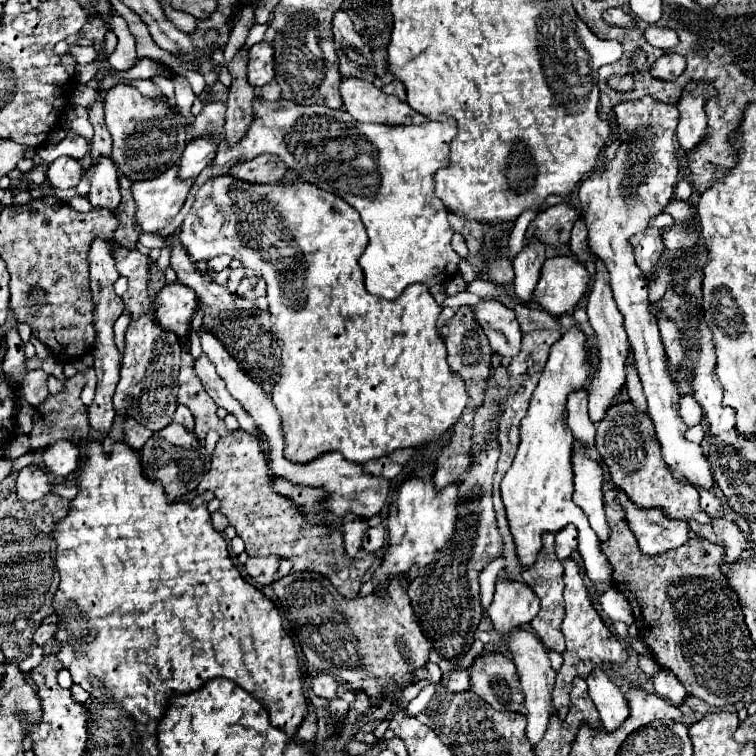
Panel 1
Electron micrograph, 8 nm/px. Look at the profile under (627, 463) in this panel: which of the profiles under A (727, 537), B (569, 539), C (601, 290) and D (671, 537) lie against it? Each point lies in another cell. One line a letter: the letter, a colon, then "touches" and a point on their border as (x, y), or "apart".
A: touches (700, 522)
B: apart
C: touches (611, 406)
D: touches (650, 509)

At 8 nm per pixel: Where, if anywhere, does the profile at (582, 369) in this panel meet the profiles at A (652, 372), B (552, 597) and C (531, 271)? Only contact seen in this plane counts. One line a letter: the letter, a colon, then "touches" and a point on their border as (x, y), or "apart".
A: apart
B: touches (540, 548)
C: apart

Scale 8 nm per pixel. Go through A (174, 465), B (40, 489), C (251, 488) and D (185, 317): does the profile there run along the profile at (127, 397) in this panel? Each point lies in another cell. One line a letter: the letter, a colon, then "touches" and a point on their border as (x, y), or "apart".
A: touches (163, 427)
B: apart
C: touches (177, 378)
D: touches (163, 328)

